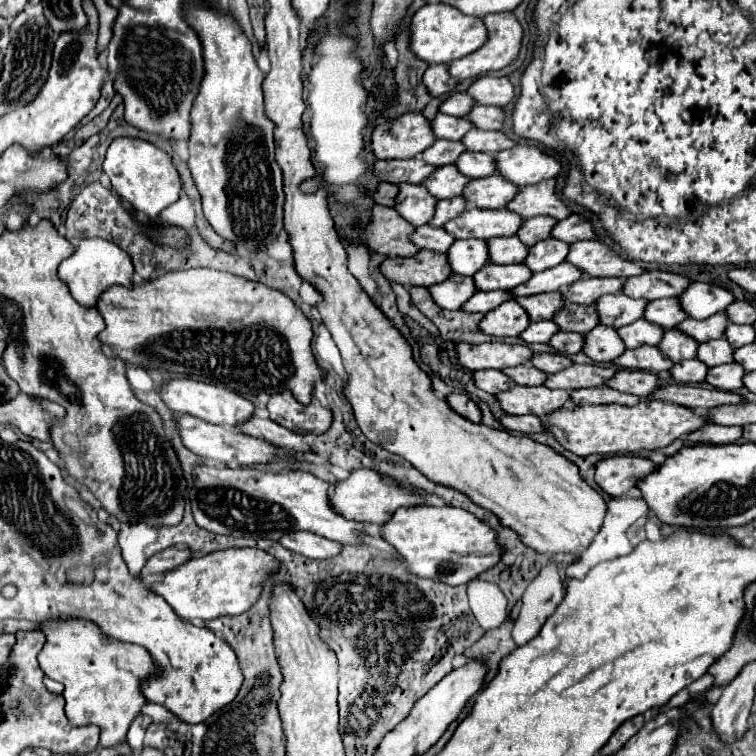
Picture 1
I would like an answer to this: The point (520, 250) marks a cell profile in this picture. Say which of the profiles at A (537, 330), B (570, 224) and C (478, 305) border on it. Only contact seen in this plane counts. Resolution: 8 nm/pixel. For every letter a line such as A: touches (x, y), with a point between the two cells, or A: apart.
A: apart
B: apart
C: apart

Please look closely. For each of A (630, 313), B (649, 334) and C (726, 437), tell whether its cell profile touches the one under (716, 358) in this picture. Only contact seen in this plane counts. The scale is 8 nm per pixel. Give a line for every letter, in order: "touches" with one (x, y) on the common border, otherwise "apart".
A: apart
B: apart
C: apart

